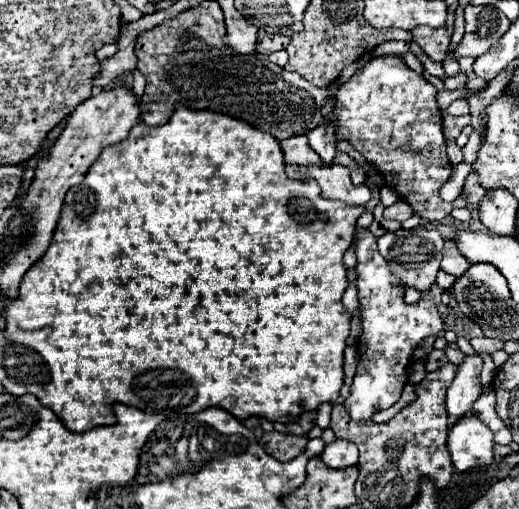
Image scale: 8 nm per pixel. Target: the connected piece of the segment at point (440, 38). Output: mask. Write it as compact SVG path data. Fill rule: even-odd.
M419 26L413 32L413 40L421 46L421 50L435 62L443 62L449 48L449 36L453 34L453 26L443 28L431 28L431 26Z

